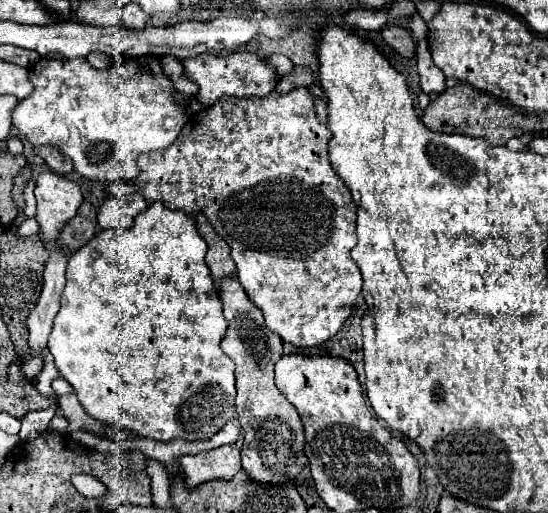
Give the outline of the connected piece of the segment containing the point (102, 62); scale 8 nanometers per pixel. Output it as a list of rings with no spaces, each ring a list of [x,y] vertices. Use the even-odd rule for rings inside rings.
[[[88,53],[86,59],[90,61],[92,67],[98,67],[98,69],[108,69],[110,67],[110,55],[106,55],[106,53]]]

